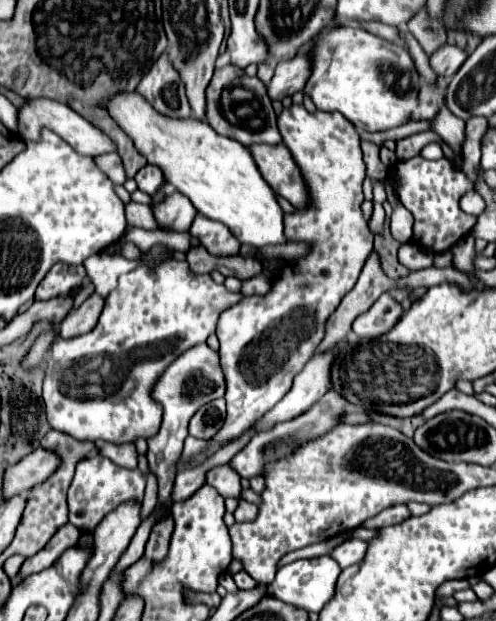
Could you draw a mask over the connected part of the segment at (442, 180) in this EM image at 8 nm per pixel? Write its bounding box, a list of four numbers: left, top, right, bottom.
[395,155,477,253]

